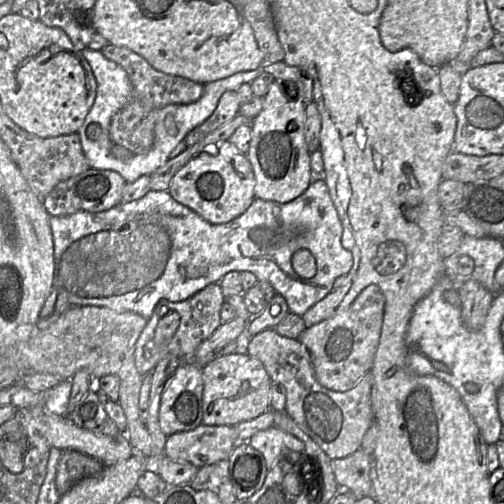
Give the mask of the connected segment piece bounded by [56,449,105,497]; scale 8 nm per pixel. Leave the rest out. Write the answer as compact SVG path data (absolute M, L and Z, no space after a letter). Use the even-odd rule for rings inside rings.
M63 450L56 471L56 488L65 495L80 480L99 474L105 465L98 459L76 450Z

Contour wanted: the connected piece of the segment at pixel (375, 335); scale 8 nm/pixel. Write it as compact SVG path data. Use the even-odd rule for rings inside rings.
M370 284L347 309L302 332L298 340L307 348L316 378L323 387L348 391L371 370L381 336L384 307L382 290L378 285Z

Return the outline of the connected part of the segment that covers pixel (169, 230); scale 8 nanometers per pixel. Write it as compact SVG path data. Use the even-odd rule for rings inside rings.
M314 176L310 185L304 193L297 198L284 203L279 203L271 200L255 198L250 207L241 215L233 220L222 223L212 224L205 220L191 208L176 201L169 191L152 191L140 199L130 202L120 203L107 210L100 212L77 211L70 215L52 216L49 217L51 231L54 243L54 279L53 287L61 290L68 298L71 306L75 305L98 305L106 306L118 312L130 311L137 313L147 320L152 315L157 303L161 299L167 299L171 302L183 301L198 291L205 288L211 283L219 283L222 277L230 271L250 271L258 281L265 281L272 285L275 292L280 294L286 300L289 311L302 316L310 307L322 300L333 289L334 281L340 276L346 275L353 266L353 256L350 250L347 250L342 245L343 225L338 215L338 211L332 201L328 186L321 176ZM300 250L309 250L316 260L317 271L311 278L303 278L298 275L292 265L293 254Z

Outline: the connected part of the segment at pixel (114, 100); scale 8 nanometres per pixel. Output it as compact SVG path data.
M85 48L81 52L95 76L97 94L77 133L81 129L88 129L89 138L97 140L102 130L109 131L112 117L129 101L132 84L126 71L120 65L106 59L101 51Z

